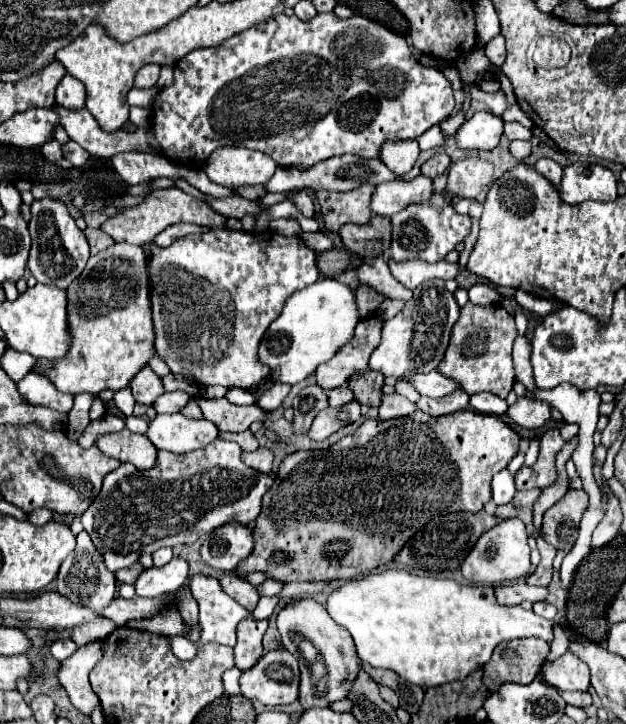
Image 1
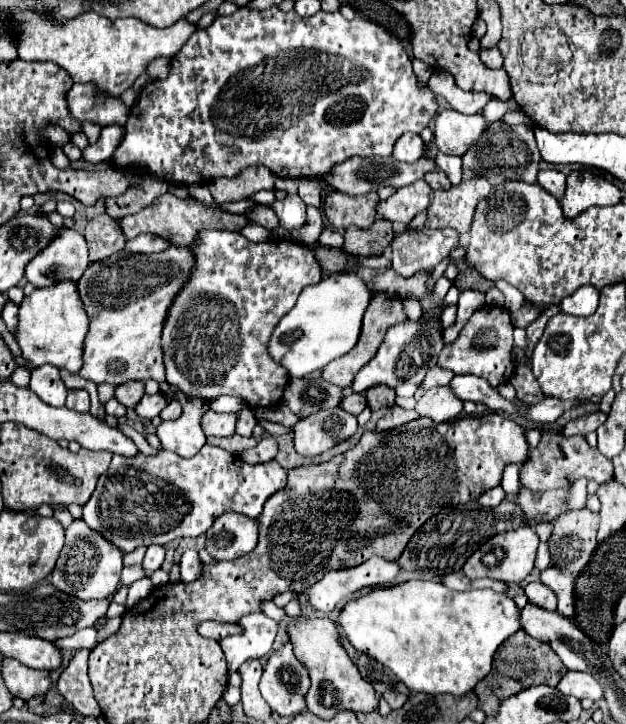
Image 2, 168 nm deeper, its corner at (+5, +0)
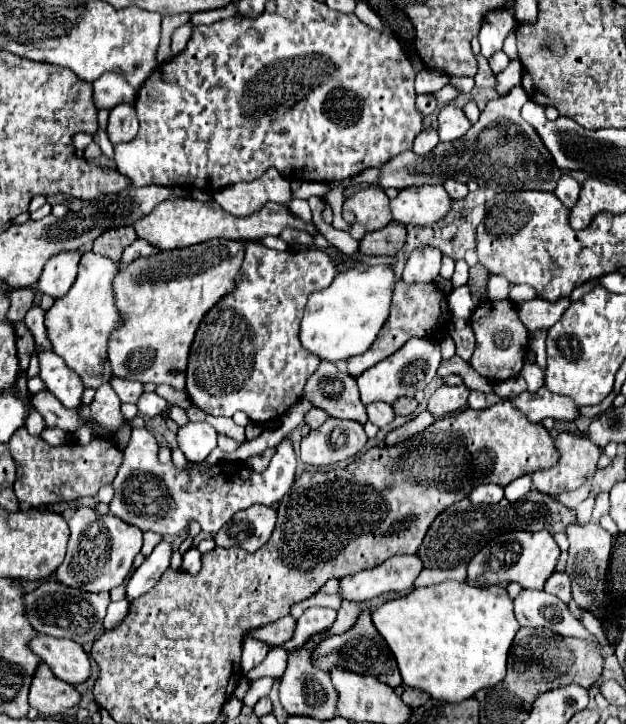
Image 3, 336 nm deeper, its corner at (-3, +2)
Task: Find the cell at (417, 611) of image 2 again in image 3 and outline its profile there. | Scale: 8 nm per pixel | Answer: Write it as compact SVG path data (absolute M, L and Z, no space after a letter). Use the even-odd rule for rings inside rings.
M442 582L436 586L414 588L410 594L382 604L372 612L372 622L388 642L406 686L424 690L436 700L462 702L472 698L478 690L490 688L504 680L506 662L512 640L520 624L512 610L512 600L502 586L470 586L466 582Z

